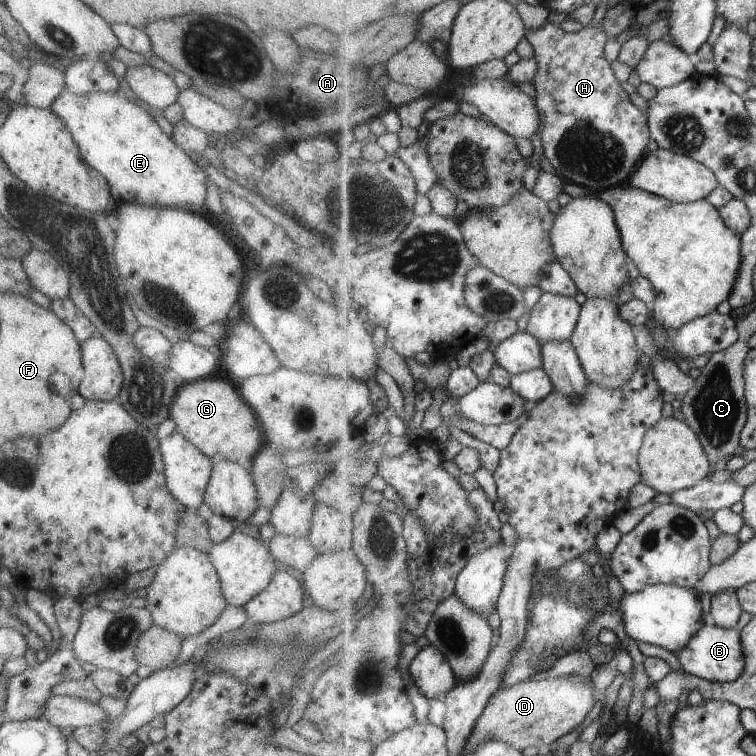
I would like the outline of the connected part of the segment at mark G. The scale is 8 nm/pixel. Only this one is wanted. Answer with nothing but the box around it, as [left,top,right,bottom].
[169,376,265,465]

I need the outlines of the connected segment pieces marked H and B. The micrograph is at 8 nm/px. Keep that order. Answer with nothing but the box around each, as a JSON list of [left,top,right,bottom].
[[526,20,650,193],[675,621,746,683]]

